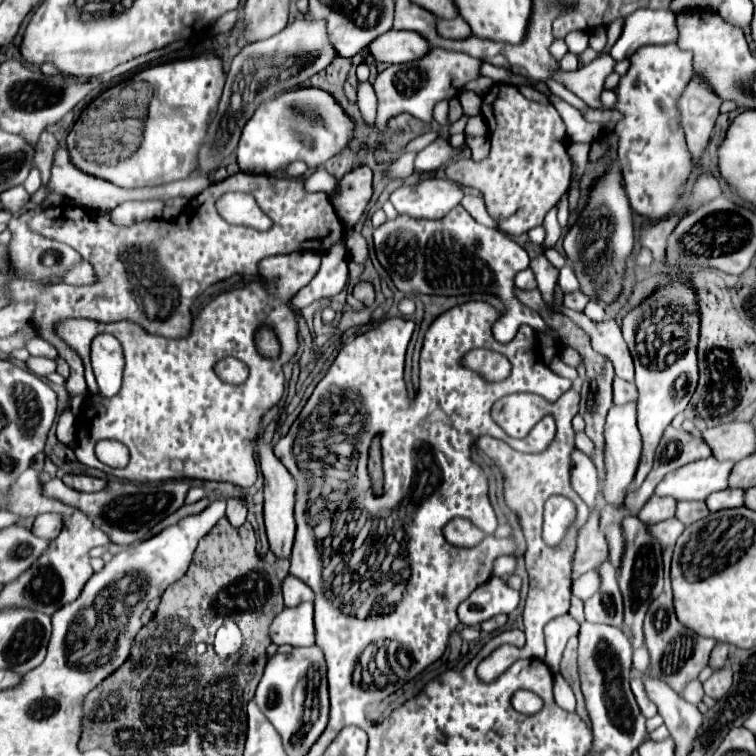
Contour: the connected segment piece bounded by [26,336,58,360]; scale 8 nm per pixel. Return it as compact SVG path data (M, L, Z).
M36 336L34 342L30 342L30 344L26 346L26 350L28 350L32 356L44 356L44 358L52 358L52 360L58 358L56 348L54 348L52 344L48 344L46 340L42 340L40 336Z

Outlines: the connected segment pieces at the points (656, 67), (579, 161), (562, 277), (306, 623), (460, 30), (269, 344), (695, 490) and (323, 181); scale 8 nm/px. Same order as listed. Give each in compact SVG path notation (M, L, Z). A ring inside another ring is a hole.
M676 44L642 46L634 52L634 56L630 56L630 68L620 78L616 90L618 100L614 108L622 114L622 120L616 124L614 132L618 136L618 160L622 164L624 186L632 210L640 216L646 216L648 220L660 220L674 212L682 196L682 188L686 186L688 176L692 172L692 156L688 152L686 138L682 132L682 120L678 120L678 96L682 96L694 76L692 68L692 52L680 50Z
M570 144L570 146L568 146L570 158L572 158L572 162L578 166L578 178L580 178L582 172L584 172L586 158L588 158L588 150L590 150L590 144Z
M565 265L559 270L558 285L563 293L570 293L579 288L579 282L570 266Z
M298 604L284 608L270 624L270 640L274 644L312 646L314 644L314 604Z
M438 18L436 28L438 28L438 32L440 32L442 36L454 38L454 40L456 40L456 38L468 38L468 36L472 34L470 26L468 26L466 20L462 20L462 18L454 18L454 20L442 20L442 18Z
M258 328L256 342L258 342L258 352L262 352L262 356L266 358L274 358L280 352L280 344L278 338L274 336L274 332L270 332L270 328Z
M714 458L690 462L670 474L666 474L656 488L656 494L658 496L672 496L674 500L706 500L706 496L710 496L712 492L724 490L728 486L728 476L730 476L732 464L734 462L718 462Z
M318 168L316 172L312 172L312 174L304 180L304 184L306 184L306 190L312 190L312 192L324 190L328 196L332 196L332 192L334 192L334 188L336 188L336 178L330 176L324 168Z

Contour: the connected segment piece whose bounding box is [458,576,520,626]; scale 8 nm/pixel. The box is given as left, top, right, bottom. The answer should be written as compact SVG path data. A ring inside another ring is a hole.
M490 578L478 586L462 604L458 604L458 620L464 626L480 624L496 614L512 612L518 606L520 594L512 590L502 578Z

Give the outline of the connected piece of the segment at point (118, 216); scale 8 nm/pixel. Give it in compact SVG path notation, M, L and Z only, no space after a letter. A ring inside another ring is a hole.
M130 200L112 210L112 220L116 224L132 224L146 218L162 218L164 200Z

